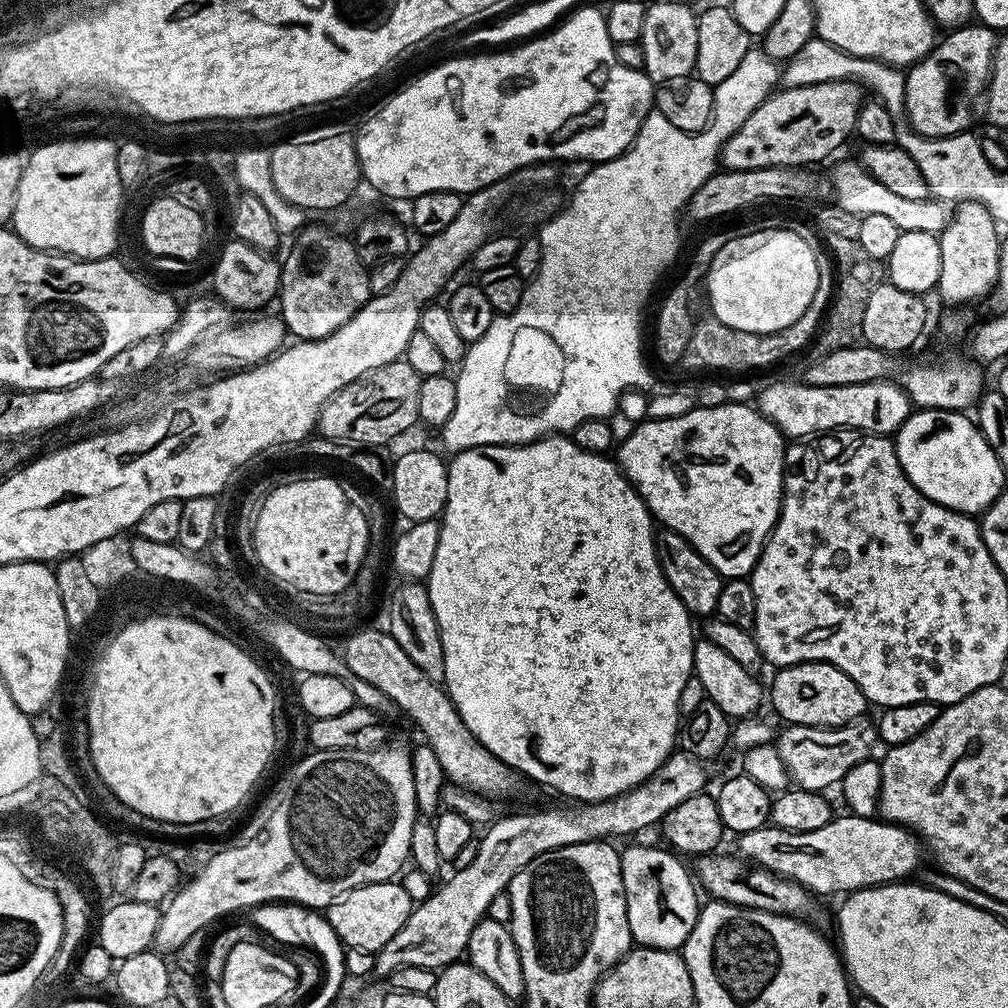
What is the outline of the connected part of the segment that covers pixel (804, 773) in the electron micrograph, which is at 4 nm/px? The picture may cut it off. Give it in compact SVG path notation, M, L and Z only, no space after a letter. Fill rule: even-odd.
M861 718L840 728L802 727L787 725L777 735L775 745L788 770L791 781L802 789L811 792L827 791L828 787L839 785L850 768L869 759L872 748L878 742L878 730L875 723Z

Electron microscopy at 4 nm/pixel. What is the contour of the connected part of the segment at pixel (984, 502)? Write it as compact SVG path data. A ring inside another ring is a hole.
M921 408L894 434L898 462L926 498L955 512L983 514L1006 487L1006 473L971 415L963 411Z

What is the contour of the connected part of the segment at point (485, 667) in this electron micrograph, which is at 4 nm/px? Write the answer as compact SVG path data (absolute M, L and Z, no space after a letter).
M549 434L539 440L533 440L531 444L509 446L506 444L491 444L485 448L467 448L455 453L447 461L449 494L445 503L442 519L439 521L440 541L438 542L438 554L434 554L434 566L430 570L426 587L430 606L434 606L434 618L438 622L438 630L442 638L442 654L444 655L444 678L442 684L448 693L448 697L454 702L462 722L470 726L470 734L490 750L502 762L506 762L511 768L516 769L521 776L529 781L537 780L540 784L549 784L557 788L564 796L573 796L576 802L595 802L597 800L609 800L612 796L622 794L634 786L638 786L647 776L653 776L665 760L673 755L678 744L678 733L682 727L682 717L678 710L678 698L682 698L682 686L686 686L688 677L693 675L692 650L694 647L694 635L692 636L693 617L686 610L686 606L674 594L674 590L666 582L666 578L660 569L660 559L656 556L657 533L652 533L654 517L646 502L636 493L636 488L621 472L619 463L607 455L599 456L590 454L579 448L576 443L564 434Z

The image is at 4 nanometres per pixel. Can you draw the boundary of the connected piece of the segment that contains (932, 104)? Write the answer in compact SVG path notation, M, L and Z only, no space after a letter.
M969 22L953 28L937 39L936 45L924 55L924 59L907 69L904 78L904 116L907 124L920 136L926 138L946 138L959 132L969 131L972 119L978 116L978 105L985 95L988 79L992 77L992 59L996 53L998 32L979 22Z

